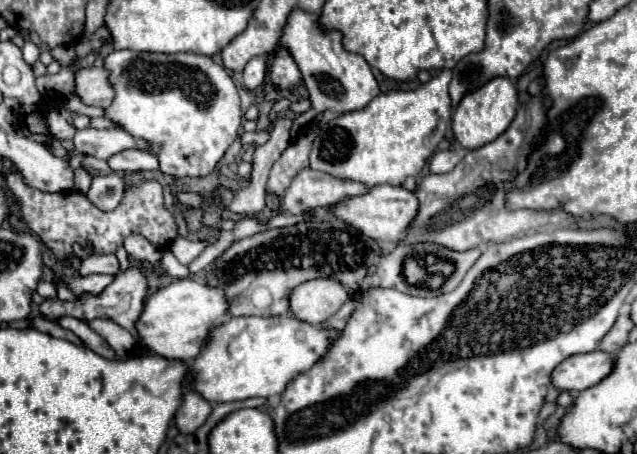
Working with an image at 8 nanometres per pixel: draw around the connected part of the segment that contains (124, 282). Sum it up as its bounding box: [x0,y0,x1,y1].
[40,268,146,336]

